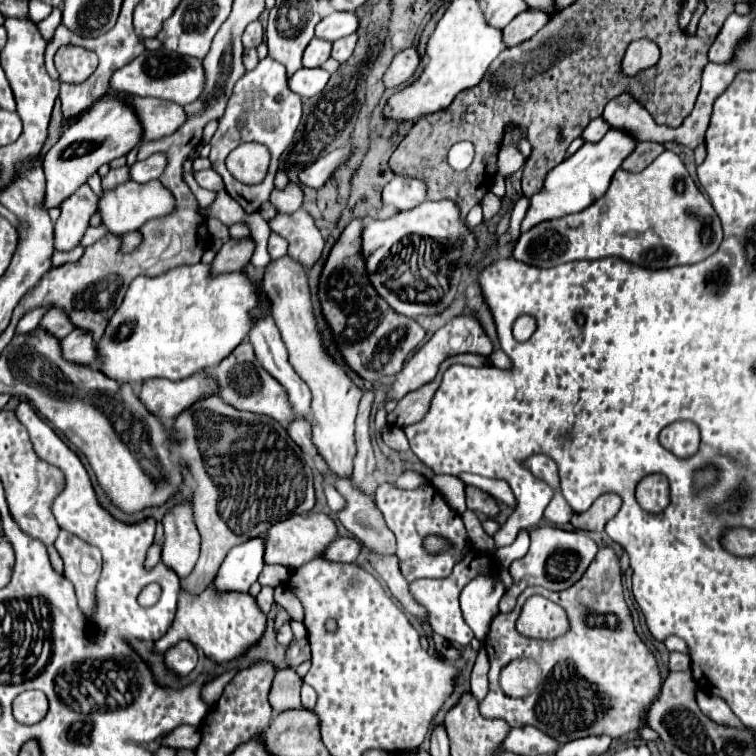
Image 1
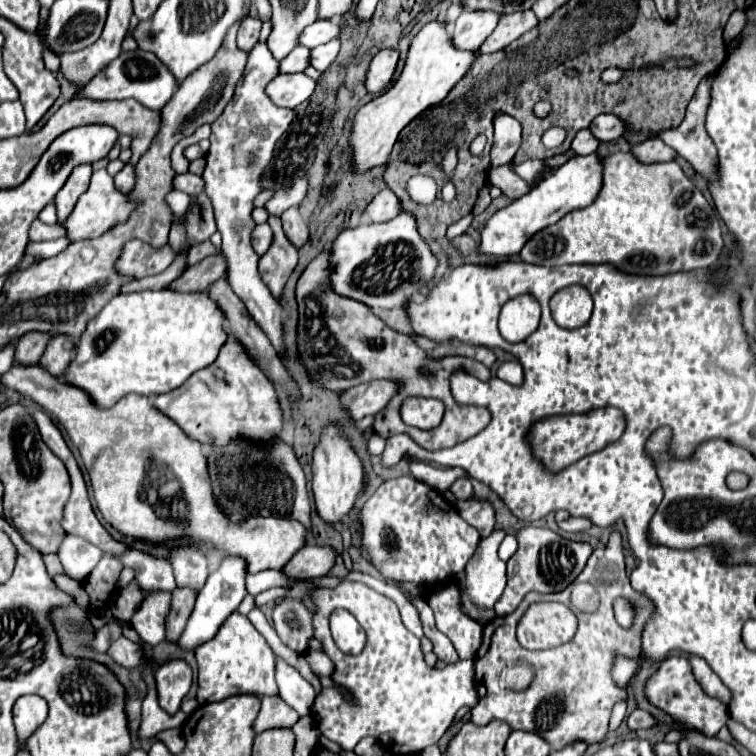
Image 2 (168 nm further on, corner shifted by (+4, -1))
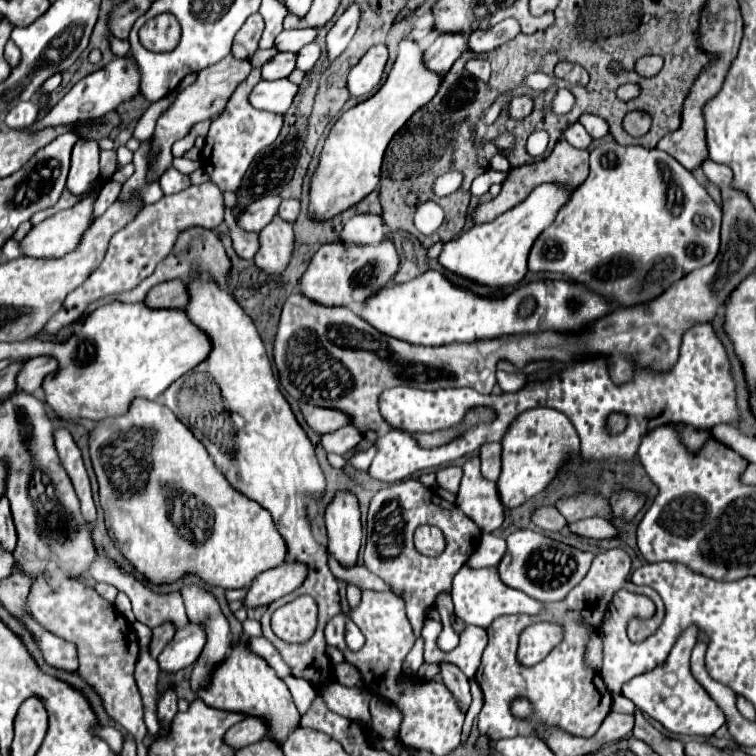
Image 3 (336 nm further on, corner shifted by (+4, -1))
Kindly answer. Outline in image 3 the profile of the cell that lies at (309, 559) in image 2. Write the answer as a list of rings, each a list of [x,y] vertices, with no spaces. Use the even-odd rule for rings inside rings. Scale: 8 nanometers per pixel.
[[[283,562],[281,566],[259,574],[249,586],[245,606],[247,608],[267,606],[277,598],[291,594],[305,582],[307,574],[309,574],[309,568],[301,562]]]

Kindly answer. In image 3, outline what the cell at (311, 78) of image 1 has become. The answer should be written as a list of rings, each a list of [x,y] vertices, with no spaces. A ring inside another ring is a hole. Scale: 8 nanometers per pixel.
[[[289,78],[271,80],[271,82],[269,80],[261,80],[253,88],[253,92],[249,94],[249,102],[255,108],[285,114],[289,110],[289,106],[293,104],[297,92],[299,92],[299,84],[291,82]]]

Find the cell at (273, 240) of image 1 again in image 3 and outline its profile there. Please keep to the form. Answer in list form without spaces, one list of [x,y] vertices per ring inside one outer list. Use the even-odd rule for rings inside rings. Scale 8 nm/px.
[[[226,206],[224,222],[228,225],[229,234],[231,234],[231,240],[233,240],[233,248],[235,248],[235,252],[237,252],[241,258],[251,260],[251,258],[257,254],[257,248],[259,248],[257,232],[245,232],[243,228],[239,228],[231,209]]]

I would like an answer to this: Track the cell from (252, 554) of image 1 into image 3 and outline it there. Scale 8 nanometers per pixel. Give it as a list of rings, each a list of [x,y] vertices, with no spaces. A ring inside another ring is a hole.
[[[189,622],[175,632],[175,638],[165,646],[157,658],[159,668],[165,672],[177,672],[189,664],[195,664],[205,648],[207,632],[201,622]]]

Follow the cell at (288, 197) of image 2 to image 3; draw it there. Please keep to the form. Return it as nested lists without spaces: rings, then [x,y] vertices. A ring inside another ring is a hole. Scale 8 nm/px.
[[[263,196],[261,200],[255,200],[245,214],[239,218],[239,226],[249,232],[261,232],[277,216],[277,208],[281,206],[281,196]]]

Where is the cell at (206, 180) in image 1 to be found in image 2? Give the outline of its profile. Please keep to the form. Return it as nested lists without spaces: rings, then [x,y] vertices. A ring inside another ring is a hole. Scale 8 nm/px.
[[[185,172],[185,174],[177,174],[173,178],[173,190],[181,190],[181,192],[187,192],[189,196],[197,196],[197,192],[203,192],[205,188],[205,182],[201,176],[197,174],[191,174],[191,172]]]

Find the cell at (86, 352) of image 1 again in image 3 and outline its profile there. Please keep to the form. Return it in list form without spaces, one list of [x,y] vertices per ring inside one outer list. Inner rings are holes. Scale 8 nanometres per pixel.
[[[35,356],[19,372],[17,386],[25,392],[35,392],[37,388],[41,388],[41,380],[45,380],[45,376],[55,370],[57,370],[57,360],[53,356]]]

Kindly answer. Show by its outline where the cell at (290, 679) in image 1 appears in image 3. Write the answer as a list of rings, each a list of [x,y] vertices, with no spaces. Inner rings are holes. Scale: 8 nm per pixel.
[[[253,716],[253,718],[245,718],[243,722],[235,724],[235,728],[229,728],[229,732],[225,734],[225,742],[229,746],[233,746],[235,750],[255,744],[261,738],[265,738],[265,732],[269,732],[269,724],[265,724],[265,720]]]

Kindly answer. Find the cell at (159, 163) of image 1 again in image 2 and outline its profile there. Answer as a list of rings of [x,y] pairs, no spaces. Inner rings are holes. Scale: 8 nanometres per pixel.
[[[125,164],[125,168],[115,176],[115,188],[119,192],[129,192],[129,188],[133,188],[135,184],[135,168]]]

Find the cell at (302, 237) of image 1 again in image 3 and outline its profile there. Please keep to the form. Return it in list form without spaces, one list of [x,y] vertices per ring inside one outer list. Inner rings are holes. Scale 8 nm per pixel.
[[[283,200],[283,204],[279,206],[279,216],[285,222],[293,224],[297,220],[297,216],[299,216],[299,200]]]

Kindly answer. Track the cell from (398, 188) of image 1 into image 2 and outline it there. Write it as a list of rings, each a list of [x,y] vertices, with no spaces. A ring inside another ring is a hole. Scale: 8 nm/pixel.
[[[389,188],[381,190],[365,208],[365,216],[371,220],[371,224],[379,224],[379,222],[387,222],[391,218],[395,218],[401,212],[401,204],[397,200],[397,196],[393,196],[393,192],[389,192]]]

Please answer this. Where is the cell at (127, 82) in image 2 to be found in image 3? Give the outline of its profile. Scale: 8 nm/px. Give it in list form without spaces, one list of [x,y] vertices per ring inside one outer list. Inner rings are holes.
[[[115,56],[109,64],[105,64],[103,68],[95,70],[93,74],[85,76],[83,80],[79,80],[41,120],[37,120],[35,124],[31,124],[29,128],[47,128],[47,126],[59,126],[59,124],[67,124],[67,122],[77,122],[77,120],[85,120],[85,118],[97,118],[103,116],[107,112],[113,112],[119,104],[133,100],[135,96],[141,96],[141,70],[139,64],[135,64],[133,58],[129,56]]]

